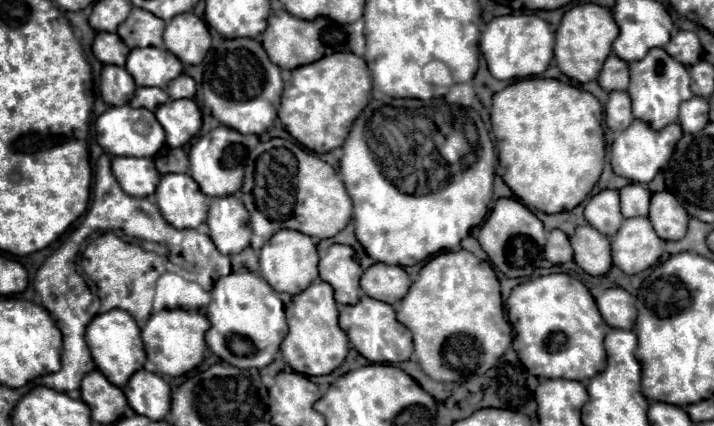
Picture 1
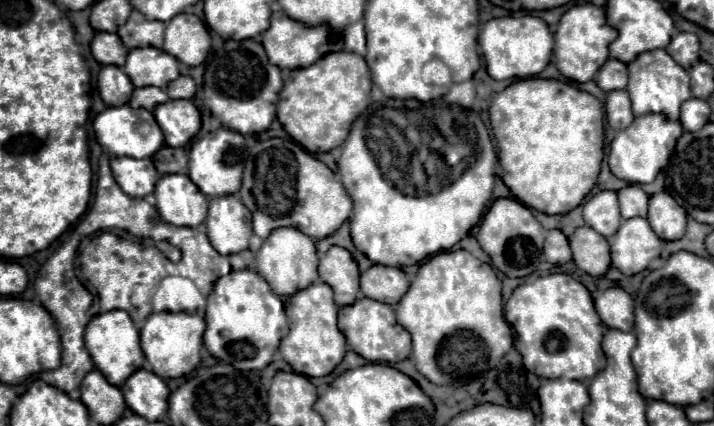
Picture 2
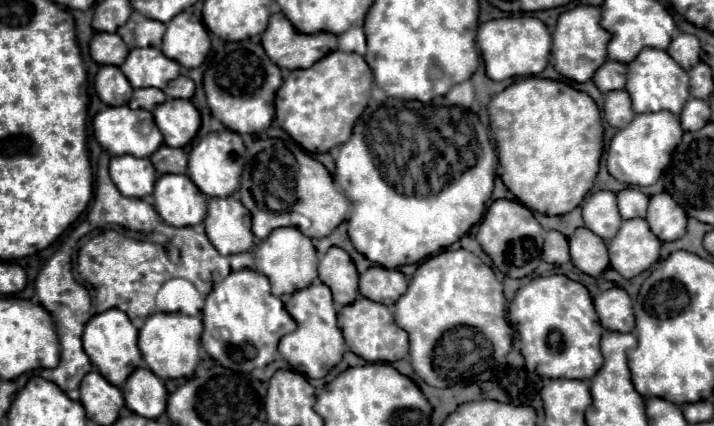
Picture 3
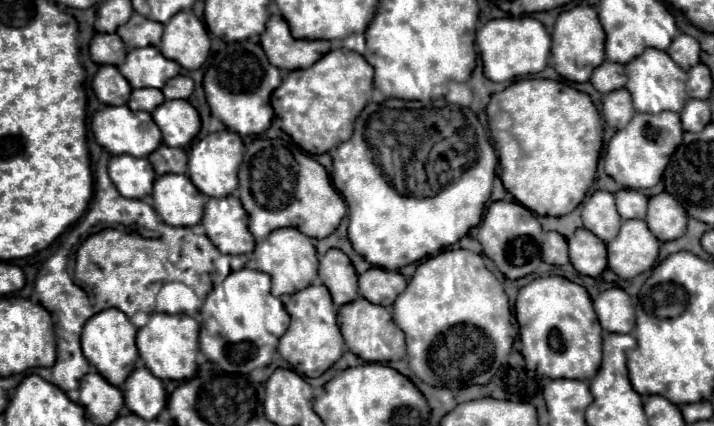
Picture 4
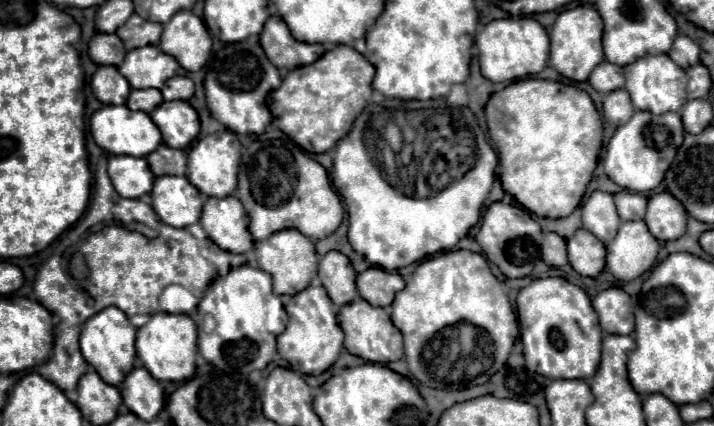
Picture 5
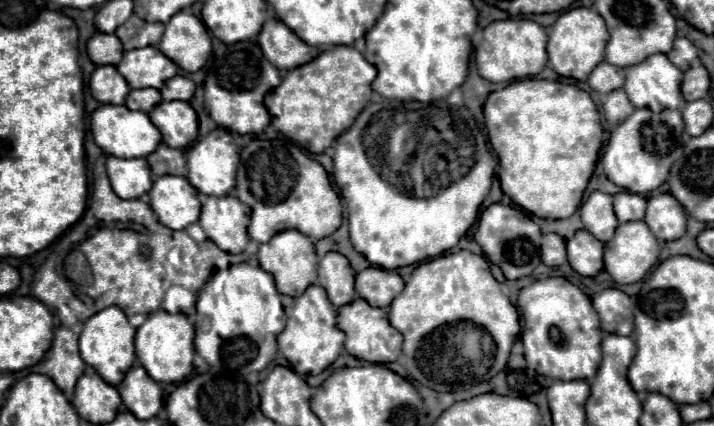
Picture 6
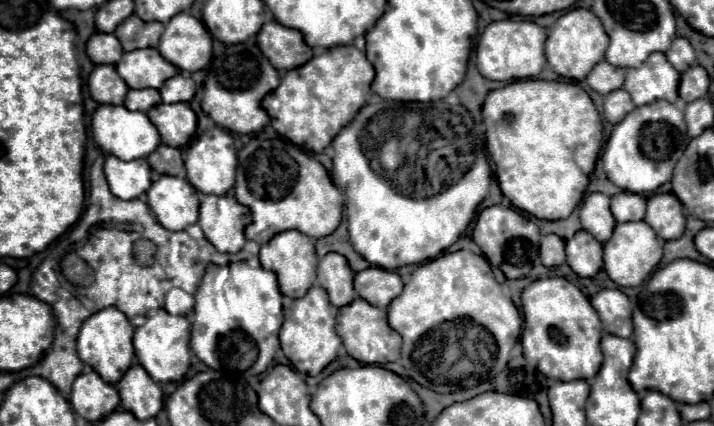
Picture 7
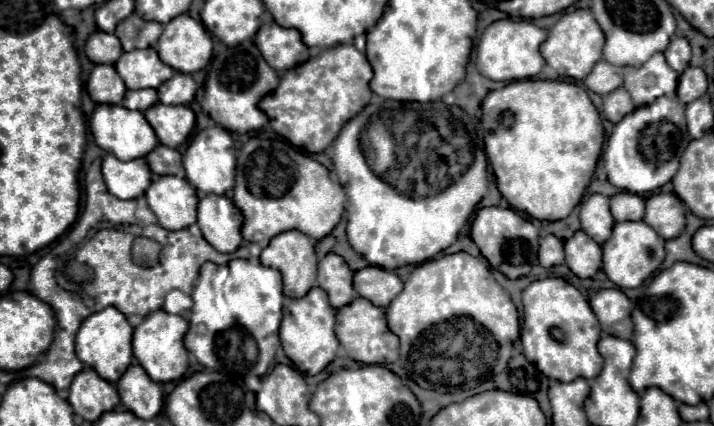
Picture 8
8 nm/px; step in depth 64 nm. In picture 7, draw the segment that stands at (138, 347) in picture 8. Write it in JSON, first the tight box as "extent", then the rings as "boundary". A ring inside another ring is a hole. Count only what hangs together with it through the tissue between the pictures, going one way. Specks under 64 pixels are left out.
{"extent":[134,310,190,382],"boundary":[[[156,310],[154,316],[136,328],[134,332],[134,352],[140,366],[152,376],[156,382],[174,382],[182,380],[190,366],[190,322],[184,316],[172,316],[166,310]]]}

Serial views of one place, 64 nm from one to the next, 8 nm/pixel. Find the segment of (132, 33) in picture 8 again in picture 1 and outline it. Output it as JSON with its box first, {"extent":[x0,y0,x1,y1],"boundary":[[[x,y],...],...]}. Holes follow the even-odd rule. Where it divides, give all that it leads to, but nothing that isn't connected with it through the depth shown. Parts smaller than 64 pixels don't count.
{"extent":[118,8,166,48],"boundary":[[[132,8],[126,22],[118,26],[118,36],[128,44],[128,48],[138,46],[154,46],[162,48],[162,34],[164,34],[166,22],[152,16],[150,12],[144,12],[142,8]]]}

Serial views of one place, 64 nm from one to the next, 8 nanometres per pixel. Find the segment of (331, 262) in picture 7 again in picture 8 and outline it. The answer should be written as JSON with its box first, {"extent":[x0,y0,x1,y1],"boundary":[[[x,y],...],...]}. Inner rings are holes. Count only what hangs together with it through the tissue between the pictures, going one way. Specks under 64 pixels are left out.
{"extent":[318,254,354,308],"boundary":[[[326,254],[318,264],[318,286],[330,298],[334,308],[342,308],[354,300],[352,288],[352,270],[338,254]]]}

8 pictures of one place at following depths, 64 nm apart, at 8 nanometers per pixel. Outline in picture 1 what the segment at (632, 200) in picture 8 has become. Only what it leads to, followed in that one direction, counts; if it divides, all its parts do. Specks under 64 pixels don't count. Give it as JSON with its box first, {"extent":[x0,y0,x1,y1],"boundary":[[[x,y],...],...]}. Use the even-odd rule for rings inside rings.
{"extent":[620,184,650,218],"boundary":[[[628,184],[620,190],[620,208],[624,218],[634,216],[648,216],[648,204],[650,204],[650,192],[642,184]]]}

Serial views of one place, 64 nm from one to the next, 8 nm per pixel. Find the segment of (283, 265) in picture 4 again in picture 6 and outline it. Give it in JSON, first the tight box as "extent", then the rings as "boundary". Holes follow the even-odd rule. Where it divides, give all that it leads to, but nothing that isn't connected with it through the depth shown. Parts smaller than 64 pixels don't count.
{"extent":[258,230,318,296],"boundary":[[[284,230],[284,232],[278,232],[276,236],[272,236],[270,242],[260,244],[258,262],[260,262],[260,266],[266,272],[270,272],[274,276],[276,288],[278,288],[280,294],[286,294],[286,296],[302,296],[304,290],[316,282],[318,256],[314,252],[312,240],[308,236],[304,236],[302,232]]]}

